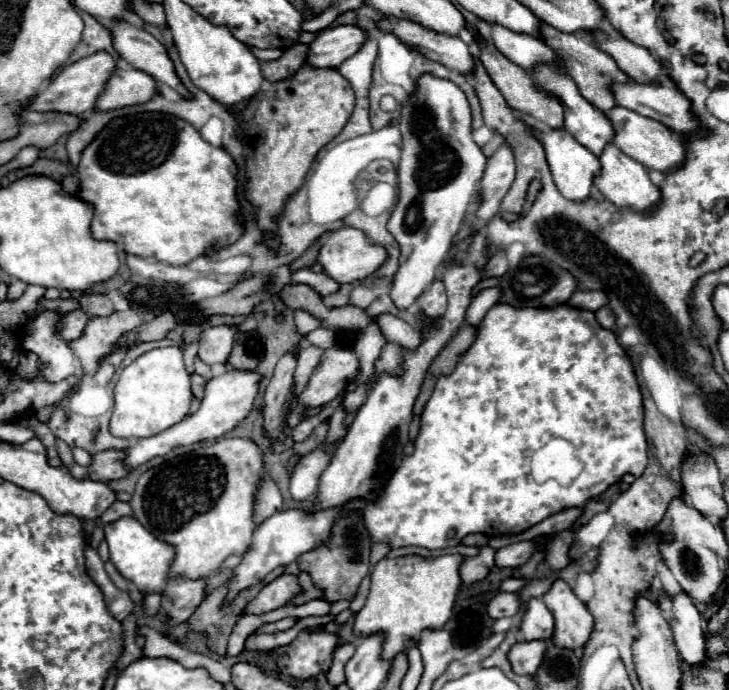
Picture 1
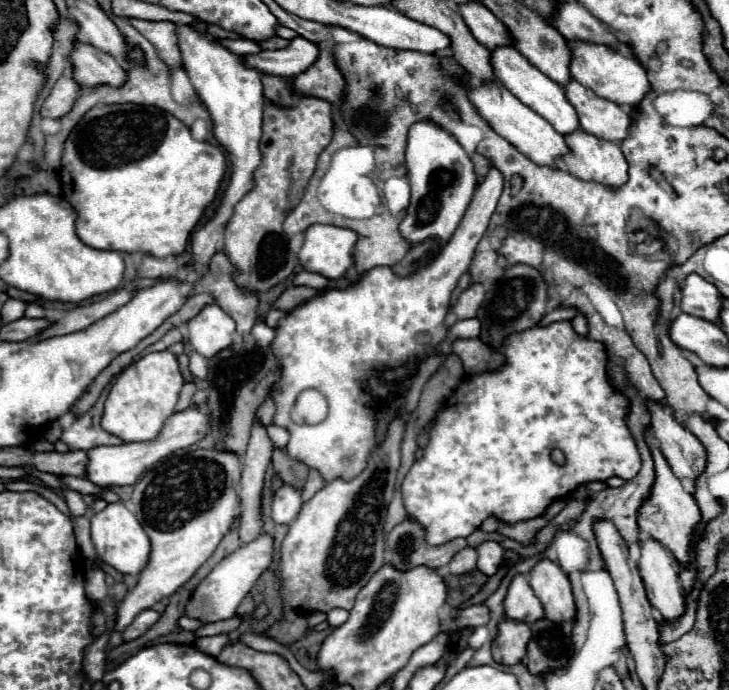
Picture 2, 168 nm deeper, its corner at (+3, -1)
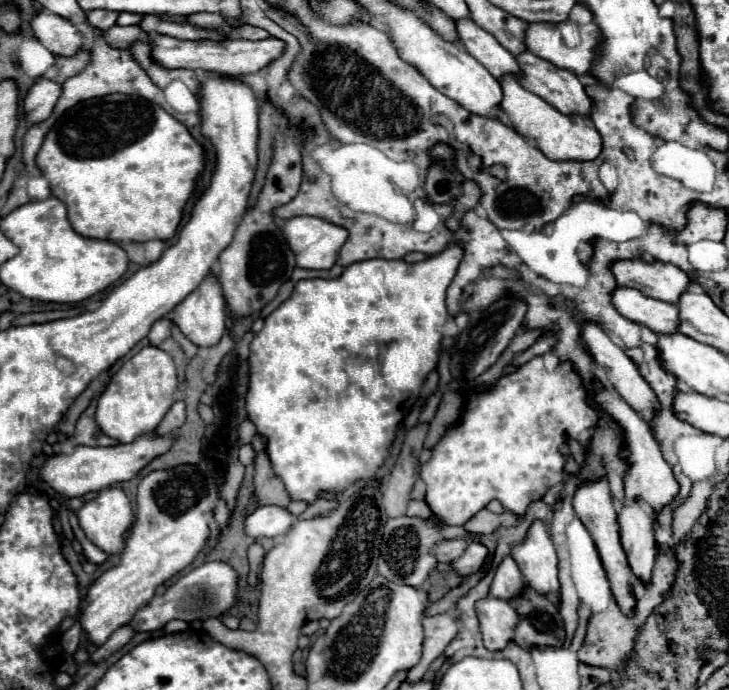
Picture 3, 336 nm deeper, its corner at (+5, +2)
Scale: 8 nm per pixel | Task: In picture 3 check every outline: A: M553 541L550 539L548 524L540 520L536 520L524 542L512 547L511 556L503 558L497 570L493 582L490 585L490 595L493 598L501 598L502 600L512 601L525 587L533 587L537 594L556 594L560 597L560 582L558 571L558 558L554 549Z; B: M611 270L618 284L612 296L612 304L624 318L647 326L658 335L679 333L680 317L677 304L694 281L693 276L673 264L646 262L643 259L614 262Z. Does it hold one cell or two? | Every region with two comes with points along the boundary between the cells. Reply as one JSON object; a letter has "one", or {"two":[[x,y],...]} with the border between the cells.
{"A":{"two":[[511,556],[519,571],[527,586]]},"B":{"two":[[618,286],[638,289],[650,297],[676,305]]}}

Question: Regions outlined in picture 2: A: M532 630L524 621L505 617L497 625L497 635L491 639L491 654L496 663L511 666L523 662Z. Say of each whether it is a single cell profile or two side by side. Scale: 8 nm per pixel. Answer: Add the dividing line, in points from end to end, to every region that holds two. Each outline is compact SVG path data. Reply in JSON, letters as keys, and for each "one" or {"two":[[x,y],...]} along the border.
{"A":"one"}

